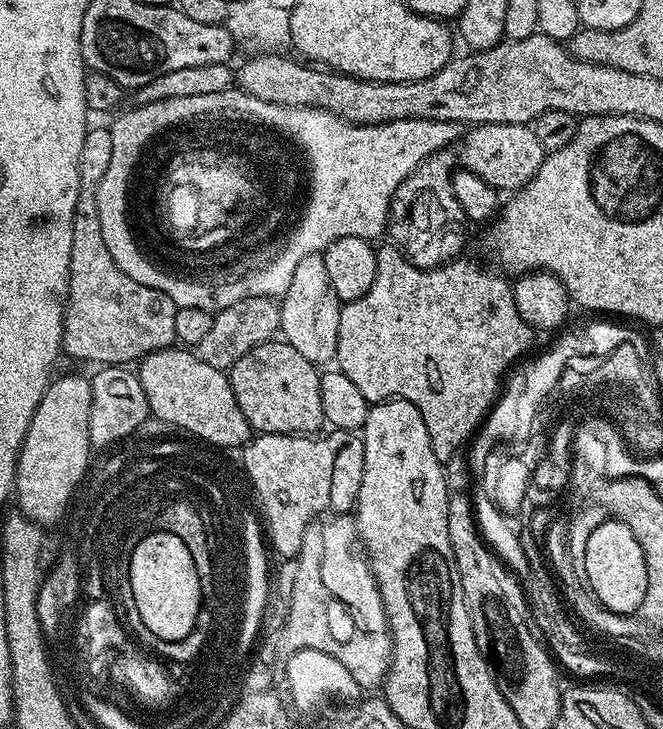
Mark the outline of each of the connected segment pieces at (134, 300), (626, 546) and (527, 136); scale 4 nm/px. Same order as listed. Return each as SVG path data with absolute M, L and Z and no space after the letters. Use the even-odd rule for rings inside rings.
M89 127L86 138L82 142L82 154L78 154L78 174L80 175L80 193L74 226L72 227L72 245L70 246L70 274L68 275L68 305L64 308L64 333L60 347L63 355L73 356L76 360L85 360L92 366L128 366L139 362L152 352L163 348L171 348L177 343L174 330L174 318L177 306L158 290L150 286L142 286L134 282L134 278L126 278L122 270L110 258L110 250L106 250L106 242L102 242L102 222L98 222L96 209L96 191L98 182L102 182L102 174L110 166L112 152L111 127Z
M605 518L596 527L586 545L582 576L601 607L624 616L639 613L647 590L646 563L630 526L617 518Z
M478 124L465 131L462 136L464 144L464 164L467 171L478 174L491 188L511 194L525 188L538 174L545 158L542 142L538 142L535 127L527 124Z

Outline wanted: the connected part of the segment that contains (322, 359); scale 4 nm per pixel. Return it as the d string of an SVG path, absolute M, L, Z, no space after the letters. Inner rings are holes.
M317 254L302 258L294 270L294 278L290 281L290 290L279 301L280 331L287 344L294 346L302 358L311 364L324 366L336 359L338 346L338 318L342 301L334 294L334 286L330 286L330 278L326 274L326 262L323 255Z

